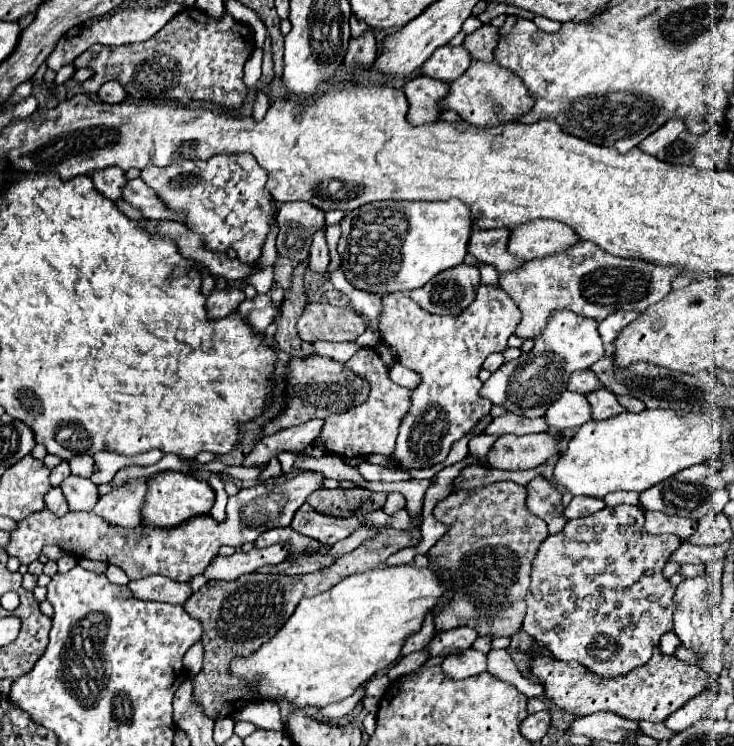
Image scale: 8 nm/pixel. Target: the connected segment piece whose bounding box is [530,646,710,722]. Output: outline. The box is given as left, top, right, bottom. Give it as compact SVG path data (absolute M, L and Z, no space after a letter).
M658 646L648 664L620 678L600 678L598 674L592 674L584 666L580 666L580 662L560 662L552 658L552 654L548 654L548 650L544 648L532 654L530 672L532 680L544 686L544 696L568 714L590 716L594 712L614 712L622 718L650 722L664 722L684 702L710 686L710 678L704 674L704 670L680 662L674 656L662 654Z

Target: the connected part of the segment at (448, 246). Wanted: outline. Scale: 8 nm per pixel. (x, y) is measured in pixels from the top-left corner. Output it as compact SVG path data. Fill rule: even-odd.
M460 200L448 202L370 202L348 212L342 222L338 252L346 280L364 292L410 292L438 272L464 262L470 238L470 210Z

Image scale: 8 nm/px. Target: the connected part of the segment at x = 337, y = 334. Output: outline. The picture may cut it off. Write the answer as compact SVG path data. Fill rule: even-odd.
M328 302L308 304L298 318L298 334L304 342L354 342L364 330L364 318L352 308L336 308Z

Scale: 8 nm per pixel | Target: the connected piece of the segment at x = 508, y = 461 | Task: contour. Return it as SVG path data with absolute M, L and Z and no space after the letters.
M550 432L516 436L504 434L496 440L486 460L490 468L504 470L528 470L544 464L550 456L554 456L564 438Z

